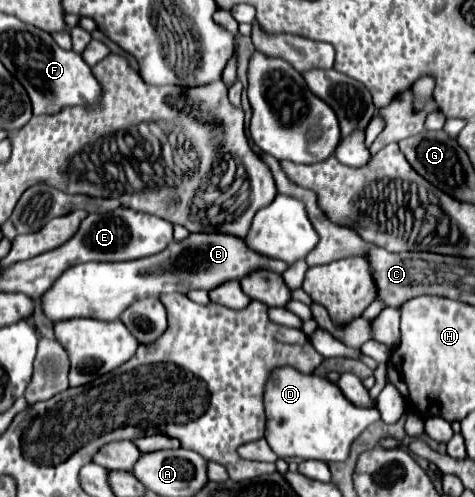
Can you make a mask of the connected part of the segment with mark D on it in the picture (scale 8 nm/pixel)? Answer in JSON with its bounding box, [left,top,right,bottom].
[265,368,379,462]

